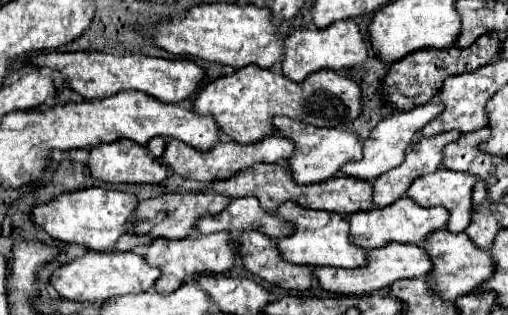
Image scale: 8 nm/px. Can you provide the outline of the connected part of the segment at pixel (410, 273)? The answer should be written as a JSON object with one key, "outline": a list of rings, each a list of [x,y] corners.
{"outline":[[[391,241],[385,247],[371,249],[369,257],[365,257],[367,263],[357,269],[337,269],[337,267],[313,267],[313,277],[319,283],[323,291],[331,291],[337,295],[365,295],[379,291],[383,287],[389,287],[397,279],[425,279],[431,271],[429,257],[425,257],[425,251],[419,245],[411,243],[397,243]]]}

